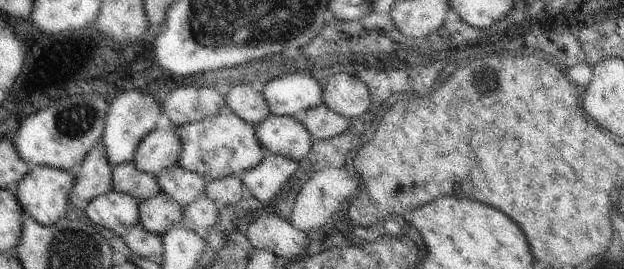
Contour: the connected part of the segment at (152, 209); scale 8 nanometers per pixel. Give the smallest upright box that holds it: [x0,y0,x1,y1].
[140,192,184,236]

